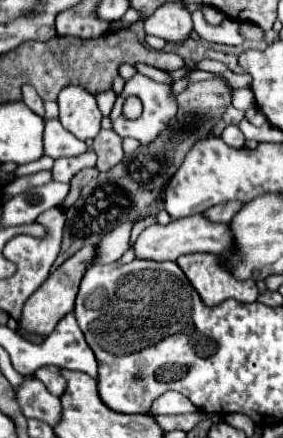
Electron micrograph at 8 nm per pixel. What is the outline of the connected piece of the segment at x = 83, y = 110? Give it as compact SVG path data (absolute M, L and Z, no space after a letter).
M68 85L58 95L60 123L80 141L94 139L100 131L102 113L96 105L96 97L78 85Z

